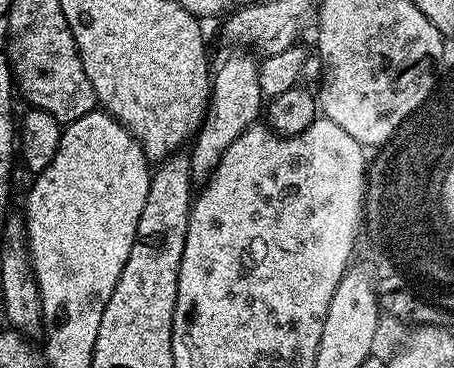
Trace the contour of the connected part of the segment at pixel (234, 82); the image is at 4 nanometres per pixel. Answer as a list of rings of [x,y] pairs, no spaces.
[[[238,50],[222,65],[217,65],[211,81],[210,107],[190,149],[190,169],[195,181],[209,179],[214,168],[228,148],[251,125],[257,123],[264,108],[264,97],[260,88],[259,61],[249,56],[249,51]]]

